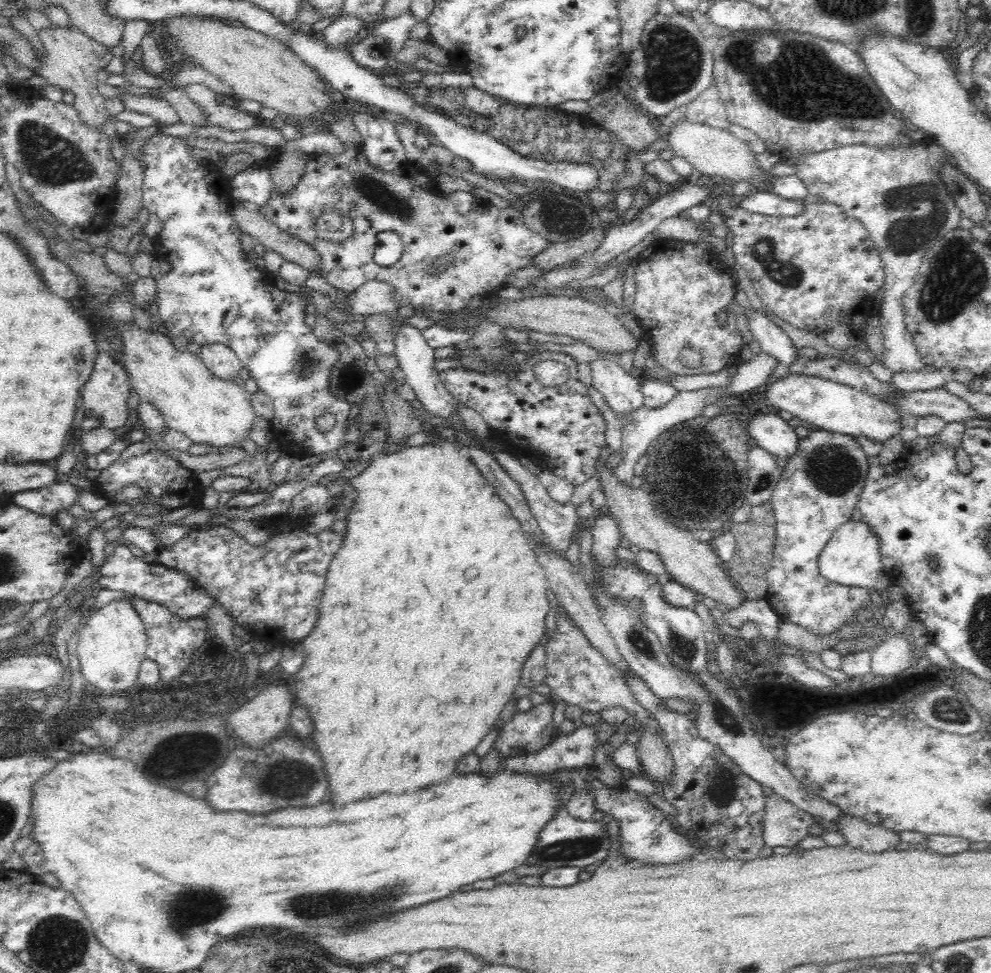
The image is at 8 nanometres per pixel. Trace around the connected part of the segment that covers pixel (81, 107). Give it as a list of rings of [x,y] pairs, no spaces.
[[[52,23],[49,28],[39,30],[38,36],[43,42],[47,58],[46,63],[36,70],[38,76],[44,77],[48,84],[73,92],[75,96],[73,105],[78,111],[78,117],[86,125],[101,129],[108,122],[108,112],[104,108],[104,97],[98,93],[97,77],[113,58],[111,49],[93,41],[74,25],[60,27]]]

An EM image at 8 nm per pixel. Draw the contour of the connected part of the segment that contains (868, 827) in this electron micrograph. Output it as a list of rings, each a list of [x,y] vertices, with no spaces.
[[[844,814],[836,820],[837,832],[855,849],[867,853],[880,853],[894,849],[900,842],[896,831],[886,830],[881,825],[870,824],[867,820]]]

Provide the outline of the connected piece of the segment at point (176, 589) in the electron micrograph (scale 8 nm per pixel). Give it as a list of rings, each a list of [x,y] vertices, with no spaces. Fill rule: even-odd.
[[[116,544],[114,554],[108,556],[98,568],[95,579],[102,589],[120,591],[130,597],[166,605],[168,610],[182,619],[204,616],[208,608],[216,604],[216,597],[212,597],[206,588],[198,587],[188,573],[166,568],[158,562],[144,562],[140,557],[130,553],[130,549],[125,545]]]

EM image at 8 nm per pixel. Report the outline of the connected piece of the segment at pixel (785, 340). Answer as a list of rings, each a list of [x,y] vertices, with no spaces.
[[[750,307],[744,311],[744,314],[753,338],[759,342],[761,350],[778,359],[778,364],[790,367],[800,351],[792,344],[790,337],[764,313]]]

